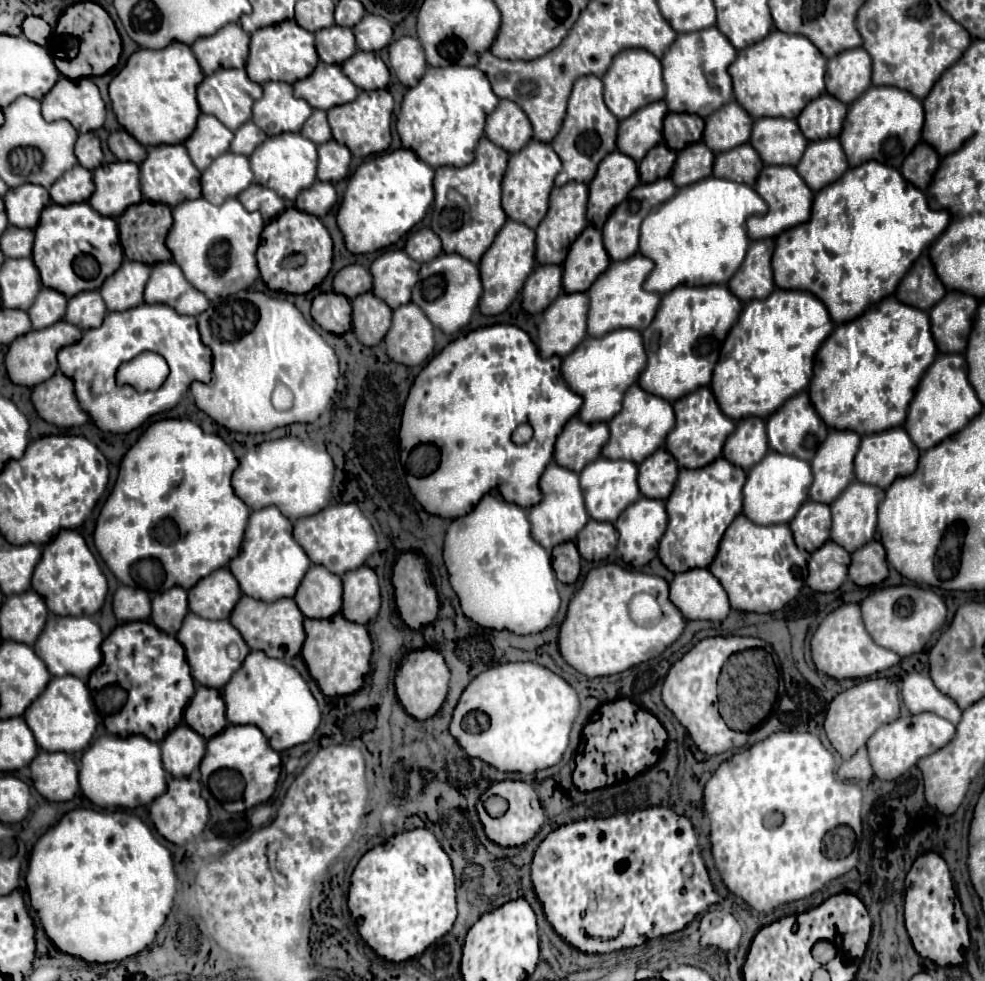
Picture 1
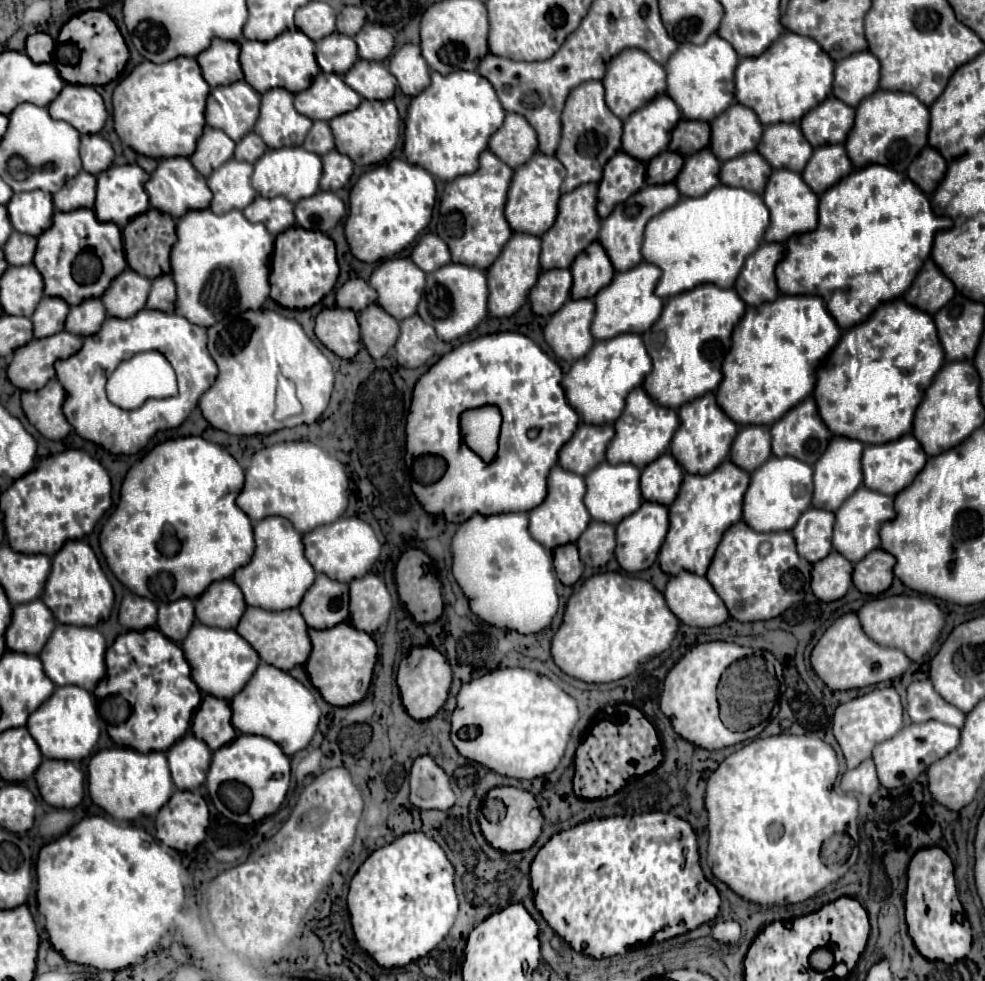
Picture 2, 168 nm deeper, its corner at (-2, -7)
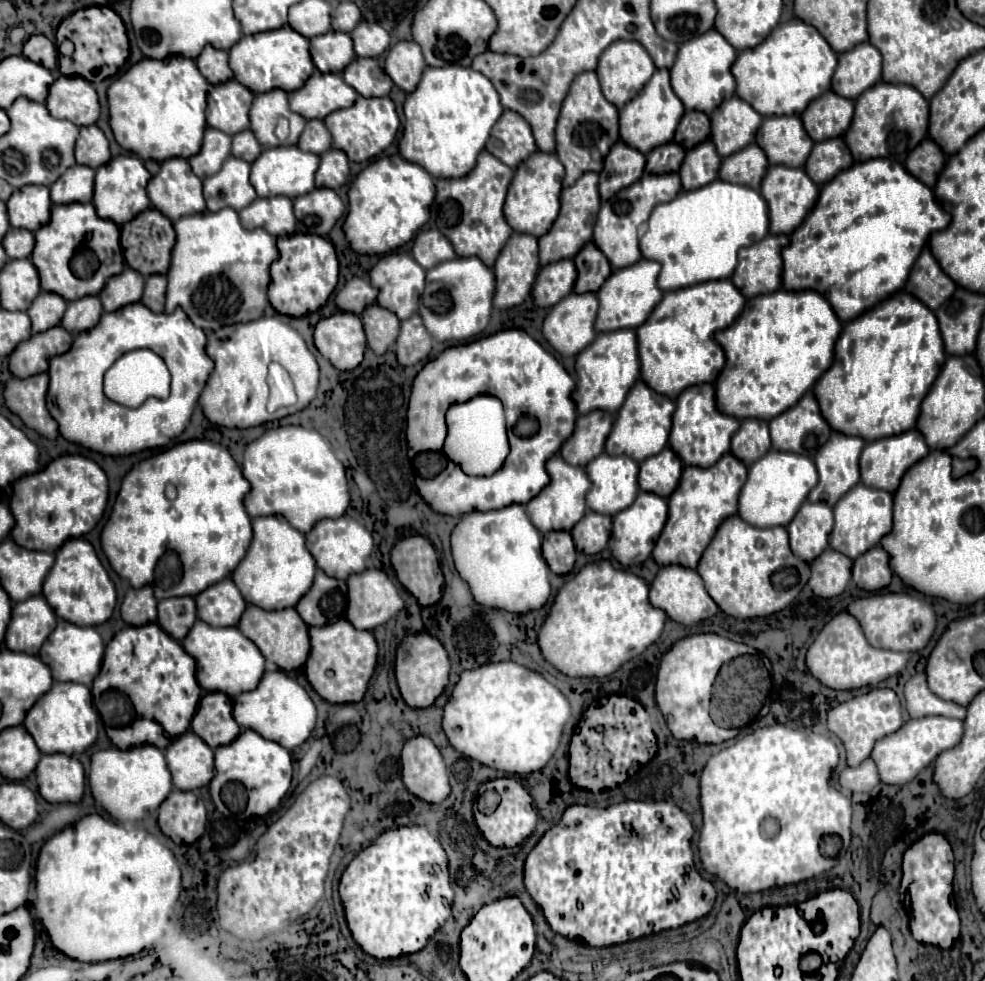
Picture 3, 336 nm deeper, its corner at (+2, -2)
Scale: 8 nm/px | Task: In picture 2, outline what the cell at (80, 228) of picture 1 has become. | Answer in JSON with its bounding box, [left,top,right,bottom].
[33,208,127,304]

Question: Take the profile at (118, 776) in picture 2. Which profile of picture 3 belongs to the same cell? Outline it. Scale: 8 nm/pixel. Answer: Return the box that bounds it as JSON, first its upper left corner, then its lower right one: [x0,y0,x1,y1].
[89,747,171,821]

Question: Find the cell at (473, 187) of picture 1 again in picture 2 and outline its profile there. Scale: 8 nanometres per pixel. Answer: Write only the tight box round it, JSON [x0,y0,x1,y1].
[439,150,513,270]

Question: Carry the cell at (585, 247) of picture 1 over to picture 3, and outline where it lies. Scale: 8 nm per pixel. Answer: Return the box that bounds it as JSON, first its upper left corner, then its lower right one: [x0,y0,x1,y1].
[573,241,611,293]

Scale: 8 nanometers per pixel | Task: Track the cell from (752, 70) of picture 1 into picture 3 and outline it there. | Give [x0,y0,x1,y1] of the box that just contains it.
[731,19,837,115]

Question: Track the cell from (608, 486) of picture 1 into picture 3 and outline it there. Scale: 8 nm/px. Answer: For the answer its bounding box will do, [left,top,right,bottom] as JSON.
[585,453,639,515]

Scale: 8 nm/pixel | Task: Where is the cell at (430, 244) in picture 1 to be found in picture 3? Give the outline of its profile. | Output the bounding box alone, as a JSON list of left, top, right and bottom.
[411,231,457,269]

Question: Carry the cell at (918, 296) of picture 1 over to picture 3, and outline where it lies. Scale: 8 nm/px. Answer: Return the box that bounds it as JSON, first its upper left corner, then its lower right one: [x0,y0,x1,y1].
[905,249,955,311]

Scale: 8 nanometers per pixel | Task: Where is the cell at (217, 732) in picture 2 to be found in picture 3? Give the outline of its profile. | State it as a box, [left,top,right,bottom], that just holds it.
[191,693,241,749]

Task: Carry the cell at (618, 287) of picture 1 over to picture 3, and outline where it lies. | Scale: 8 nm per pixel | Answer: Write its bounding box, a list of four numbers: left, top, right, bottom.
[595,259,663,331]

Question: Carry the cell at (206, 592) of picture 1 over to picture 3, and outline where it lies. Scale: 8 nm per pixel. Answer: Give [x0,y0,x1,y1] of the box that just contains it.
[195,577,247,627]

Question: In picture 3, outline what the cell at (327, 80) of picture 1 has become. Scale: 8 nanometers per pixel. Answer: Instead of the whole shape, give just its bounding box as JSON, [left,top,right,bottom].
[289,69,357,119]

